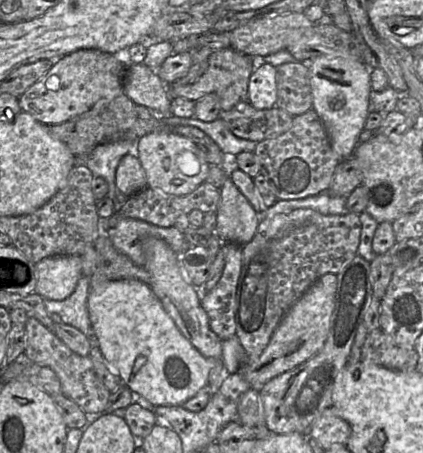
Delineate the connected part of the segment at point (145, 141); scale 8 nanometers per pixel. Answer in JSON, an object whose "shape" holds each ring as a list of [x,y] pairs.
{"shape":[[[172,130],[153,131],[137,141],[138,159],[145,170],[147,186],[165,193],[183,196],[206,181],[210,164],[203,152],[189,138]]]}

